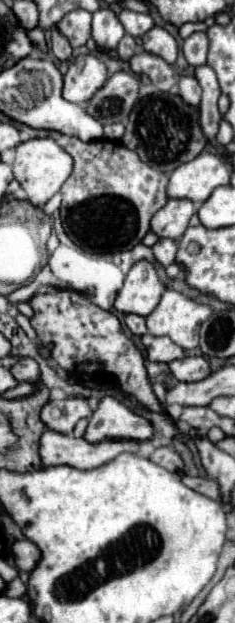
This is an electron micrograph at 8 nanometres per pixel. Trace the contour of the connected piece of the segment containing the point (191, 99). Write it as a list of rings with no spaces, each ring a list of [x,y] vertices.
[[[179,75],[179,95],[183,97],[185,103],[197,107],[201,103],[201,85],[193,75]]]

